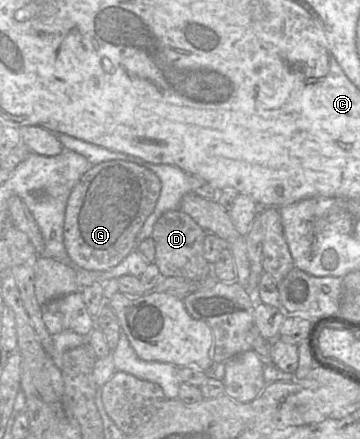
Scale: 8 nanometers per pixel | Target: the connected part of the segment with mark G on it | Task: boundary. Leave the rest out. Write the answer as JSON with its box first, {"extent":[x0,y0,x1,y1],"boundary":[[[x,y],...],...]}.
{"extent":[64,160,161,271],"boundary":[[[111,160],[94,165],[72,189],[65,210],[64,246],[75,266],[107,271],[137,247],[137,235],[153,213],[161,181],[151,170],[132,162]]]}

